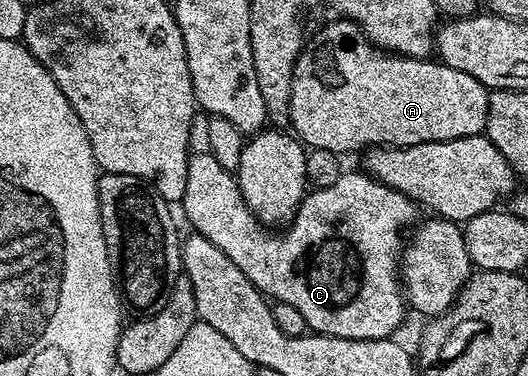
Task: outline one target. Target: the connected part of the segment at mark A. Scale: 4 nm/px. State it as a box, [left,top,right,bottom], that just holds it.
[290,16,490,156]

